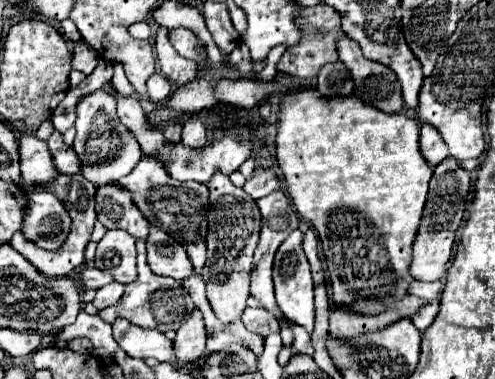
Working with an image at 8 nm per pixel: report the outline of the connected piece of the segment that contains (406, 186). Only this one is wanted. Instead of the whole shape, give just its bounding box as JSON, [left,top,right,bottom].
[276,83,432,315]

